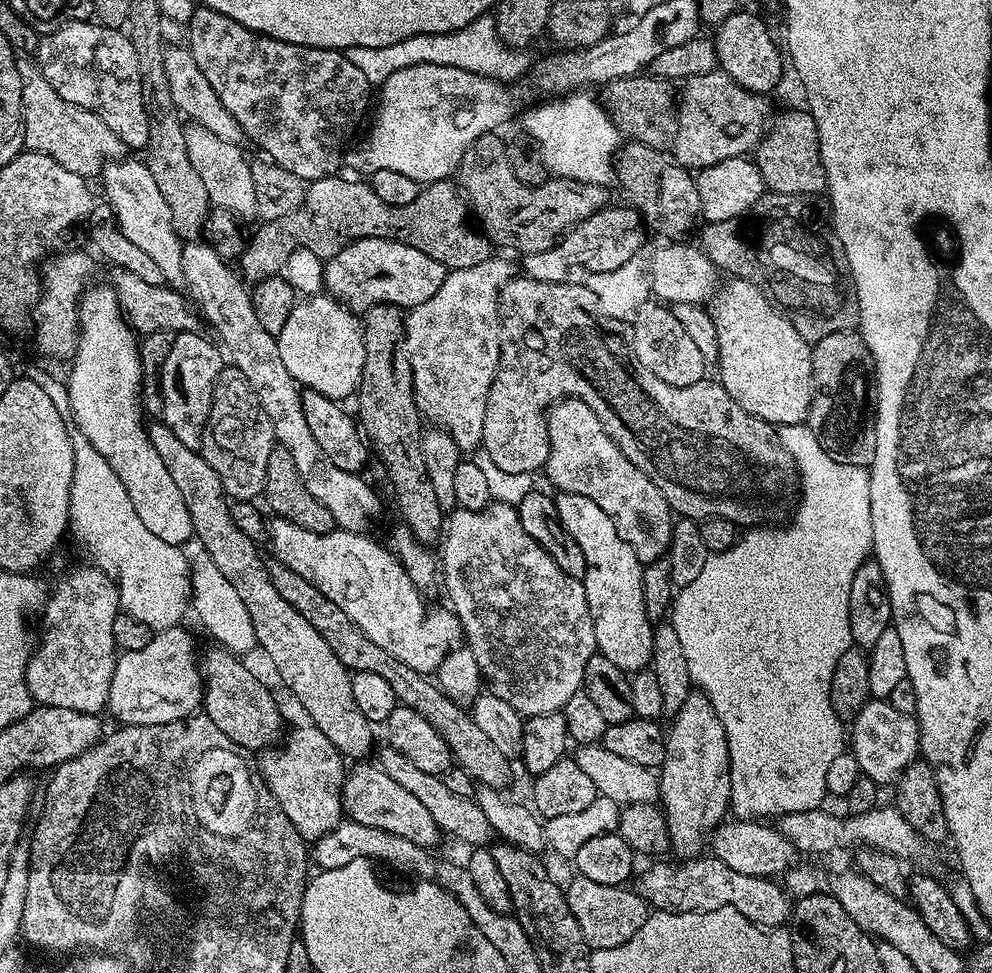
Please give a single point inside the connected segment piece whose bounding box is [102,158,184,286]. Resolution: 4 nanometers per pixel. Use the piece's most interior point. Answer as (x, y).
(142, 213)

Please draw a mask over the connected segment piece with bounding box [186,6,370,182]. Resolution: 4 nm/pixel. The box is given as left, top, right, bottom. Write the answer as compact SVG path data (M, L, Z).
M203 6L193 7L187 20L186 50L198 72L206 74L206 82L214 86L214 94L222 98L222 106L230 110L234 122L244 129L245 137L249 141L252 139L271 163L290 170L290 174L298 174L302 181L337 175L341 171L340 164L342 168L346 160L344 143L348 140L348 132L359 126L368 108L370 91L366 74L350 62L348 55L334 48L298 46L294 42L264 36L234 22L234 18L226 18L226 14L218 14L218 10Z

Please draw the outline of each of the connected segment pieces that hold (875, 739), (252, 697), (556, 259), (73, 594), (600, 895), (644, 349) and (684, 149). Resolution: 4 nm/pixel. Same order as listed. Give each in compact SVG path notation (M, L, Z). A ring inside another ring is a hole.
M869 698L850 722L850 751L863 775L869 776L877 786L891 785L900 779L906 766L913 764L920 756L920 728L913 717L894 710L894 706L890 706L887 700Z
M223 646L211 647L202 652L202 672L206 677L203 715L210 717L214 726L218 726L218 730L222 730L222 734L226 734L237 749L260 750L271 745L275 741L272 739L281 735L280 708L271 690L240 661L243 659L238 658L237 653L229 652Z
M601 207L599 212L565 232L550 250L525 255L523 275L551 284L583 284L589 279L587 276L616 272L623 264L630 263L632 255L644 244L644 232L645 225L635 208Z
M95 566L88 568L76 568L69 576L64 576L56 584L56 589L51 589L50 595L45 599L42 605L44 617L40 620L40 645L35 645L34 655L28 659L24 670L24 680L28 683L28 692L32 695L33 701L37 705L45 708L61 708L62 710L78 710L79 712L103 713L108 706L108 695L110 694L110 682L114 678L114 666L118 655L118 647L114 638L114 620L116 616L121 615L120 590L116 587L116 581L113 577L103 573Z
M579 874L573 877L566 884L568 905L589 949L622 946L622 942L630 942L630 938L634 938L638 930L642 930L650 915L650 905L642 899L639 892L628 886L602 886L602 882L590 882L590 878Z
M660 302L643 304L636 312L632 333L638 362L642 362L642 366L646 366L650 374L662 378L662 382L670 382L670 386L690 386L705 379L706 365L702 354L698 354L694 338L690 338L690 334L682 330L682 322L674 318L671 307Z
M719 70L691 76L683 81L678 92L676 139L670 149L672 159L684 168L699 170L726 158L747 157L770 127L773 112L768 99L767 95L738 86L734 78Z

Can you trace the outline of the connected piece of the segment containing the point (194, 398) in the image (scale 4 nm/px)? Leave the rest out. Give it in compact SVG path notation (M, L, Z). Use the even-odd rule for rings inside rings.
M199 331L175 333L170 355L160 371L162 423L174 430L174 435L182 443L195 449L199 449L203 442L203 430L210 414L215 382L226 365L221 349L200 335Z

